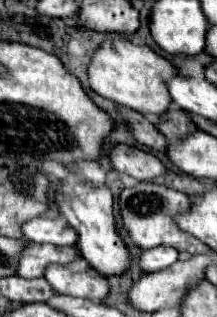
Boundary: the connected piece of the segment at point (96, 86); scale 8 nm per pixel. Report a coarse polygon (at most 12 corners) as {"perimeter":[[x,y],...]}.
{"perimeter":[[104,40],[86,74],[96,94],[140,114],[172,102],[166,58]]}

